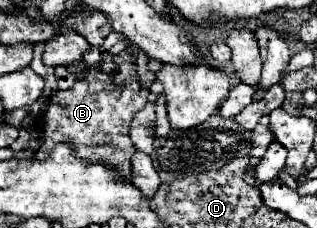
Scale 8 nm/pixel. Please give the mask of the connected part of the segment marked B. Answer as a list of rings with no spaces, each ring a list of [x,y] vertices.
[[[122,51],[120,55],[114,55],[118,69],[114,75],[106,75],[100,73],[98,67],[88,67],[88,75],[74,83],[68,91],[54,91],[50,97],[50,107],[46,111],[46,115],[40,119],[40,129],[44,131],[44,145],[35,151],[34,157],[38,160],[44,160],[49,157],[54,146],[61,142],[70,143],[74,147],[74,151],[88,161],[108,161],[110,165],[114,165],[120,173],[130,175],[132,167],[130,167],[130,157],[136,151],[134,143],[130,141],[130,121],[134,119],[137,113],[140,113],[146,103],[148,103],[148,89],[144,89],[138,79],[136,79],[136,69],[134,69],[134,55]]]

